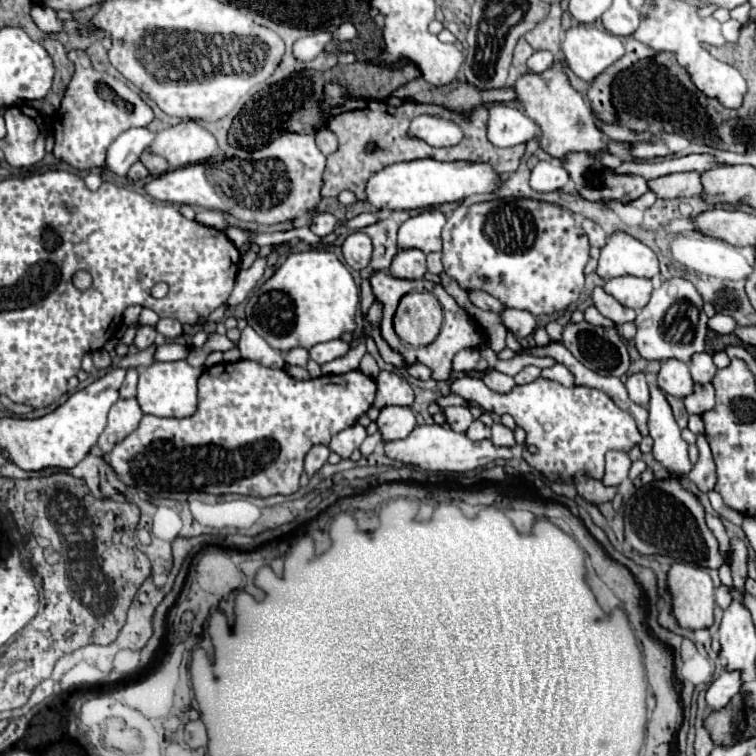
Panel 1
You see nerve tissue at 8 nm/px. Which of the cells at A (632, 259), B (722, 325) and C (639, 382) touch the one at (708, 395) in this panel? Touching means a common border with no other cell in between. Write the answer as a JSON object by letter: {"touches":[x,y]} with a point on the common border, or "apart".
{"A":"apart","B":"apart","C":"apart"}

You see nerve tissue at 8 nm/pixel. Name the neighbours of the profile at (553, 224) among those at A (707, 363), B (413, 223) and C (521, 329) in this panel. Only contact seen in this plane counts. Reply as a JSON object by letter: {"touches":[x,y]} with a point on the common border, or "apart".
{"A":"apart","B":{"touches":[441,236]},"C":{"touches":[522,309]}}

